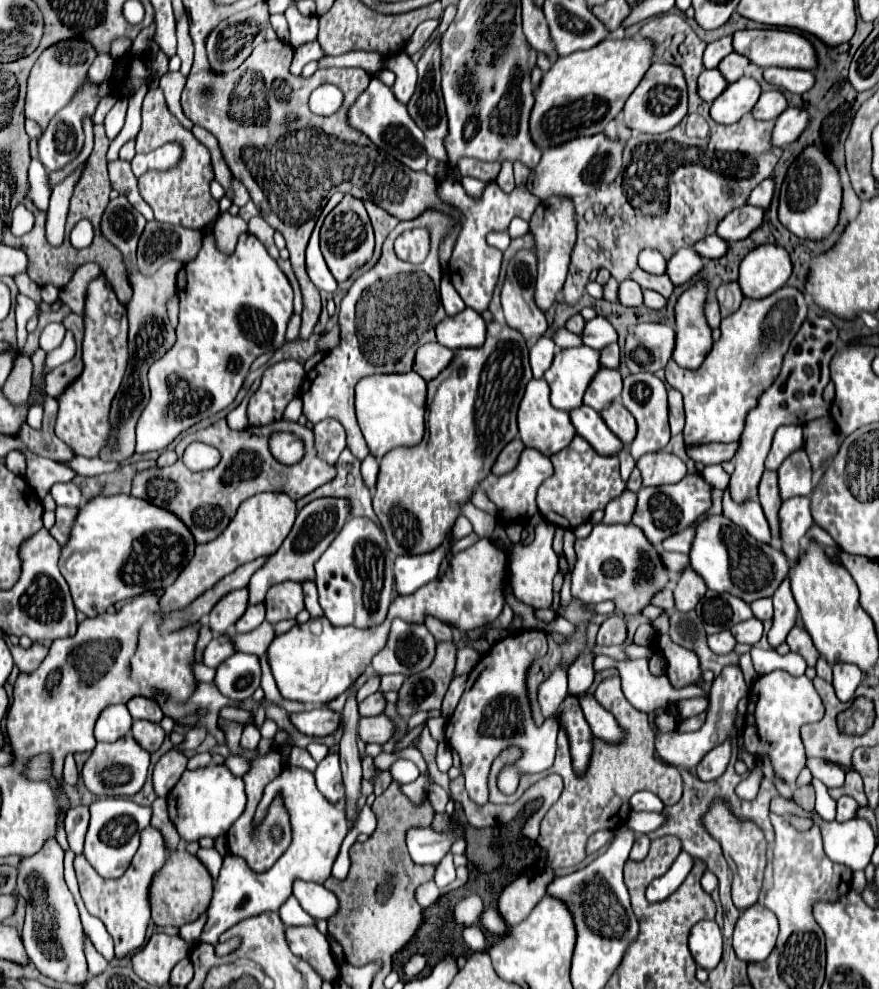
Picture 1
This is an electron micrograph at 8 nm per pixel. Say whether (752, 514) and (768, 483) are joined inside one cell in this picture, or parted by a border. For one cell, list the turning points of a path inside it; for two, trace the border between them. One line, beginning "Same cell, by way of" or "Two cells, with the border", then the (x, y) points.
Two cells, with the border (757, 500), (760, 502), (762, 511), (765, 515), (765, 520), (767, 520), (770, 528), (771, 543)

